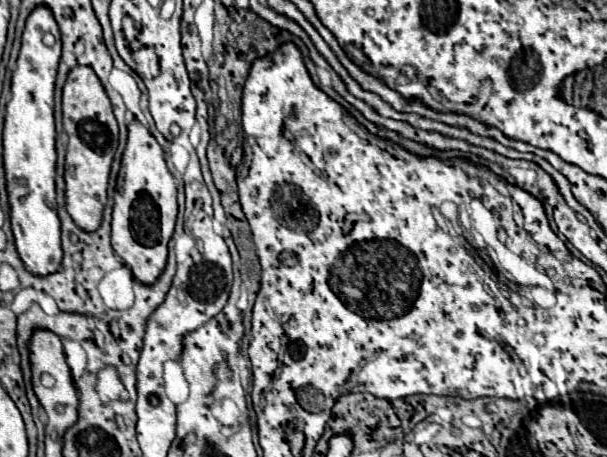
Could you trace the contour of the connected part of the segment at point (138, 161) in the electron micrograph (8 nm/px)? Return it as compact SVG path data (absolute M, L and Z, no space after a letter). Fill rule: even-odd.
M133 120L129 126L129 140L123 152L121 172L113 196L113 234L111 246L131 268L133 278L145 286L159 280L167 266L167 244L173 236L178 215L177 188L171 172L165 166L163 150L149 130Z

